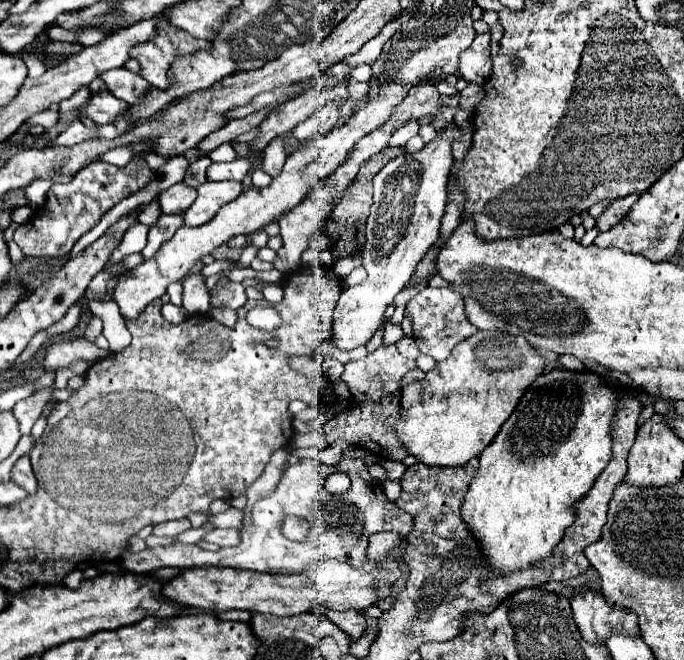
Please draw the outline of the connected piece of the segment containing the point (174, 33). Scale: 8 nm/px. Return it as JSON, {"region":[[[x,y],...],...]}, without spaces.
{"region":[[[163,28],[163,36],[157,40],[147,40],[147,44],[139,44],[135,48],[135,58],[141,64],[141,76],[151,82],[155,88],[167,90],[169,70],[177,56],[189,56],[199,50],[211,50],[209,40],[193,38],[189,32],[179,28]]]}

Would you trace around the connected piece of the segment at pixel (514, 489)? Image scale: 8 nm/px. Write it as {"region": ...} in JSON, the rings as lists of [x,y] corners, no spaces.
{"region":[[[555,370],[553,376],[539,376],[519,400],[515,412],[507,418],[495,440],[479,456],[479,472],[465,494],[461,518],[487,552],[489,566],[497,572],[509,574],[541,562],[543,568],[559,564],[553,548],[563,538],[567,526],[573,524],[573,504],[587,494],[597,476],[611,460],[611,430],[619,412],[619,394],[591,372]]]}

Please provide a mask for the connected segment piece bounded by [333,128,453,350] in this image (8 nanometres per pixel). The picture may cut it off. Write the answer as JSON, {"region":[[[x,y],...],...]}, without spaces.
{"region":[[[445,128],[437,130],[437,138],[429,144],[425,144],[423,150],[415,154],[405,154],[395,160],[391,160],[375,178],[373,178],[373,206],[371,214],[367,218],[367,242],[363,250],[363,266],[367,270],[367,278],[351,288],[345,288],[333,314],[333,342],[339,350],[353,350],[361,344],[365,344],[373,332],[385,322],[385,308],[393,304],[395,296],[403,290],[403,286],[409,282],[411,274],[415,272],[415,266],[425,256],[429,246],[433,246],[439,238],[439,226],[443,218],[443,208],[447,202],[447,178],[453,166],[453,154],[451,154],[453,140],[445,136]]]}

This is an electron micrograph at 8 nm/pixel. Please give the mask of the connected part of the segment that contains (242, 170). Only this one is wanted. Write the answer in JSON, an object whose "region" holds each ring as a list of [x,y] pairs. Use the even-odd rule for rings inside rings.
{"region":[[[235,158],[233,162],[213,162],[207,170],[207,180],[243,180],[251,170],[249,160]]]}

